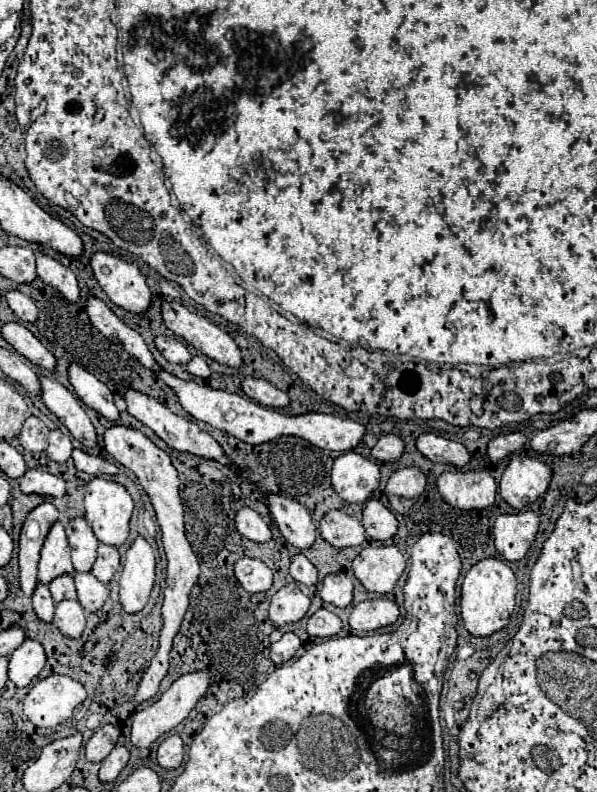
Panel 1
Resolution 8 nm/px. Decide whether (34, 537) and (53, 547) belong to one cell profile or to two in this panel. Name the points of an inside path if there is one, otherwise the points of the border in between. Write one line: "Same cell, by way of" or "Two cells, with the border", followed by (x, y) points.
Two cells, with the border (39, 583), (37, 571), (41, 549), (51, 527), (58, 521)

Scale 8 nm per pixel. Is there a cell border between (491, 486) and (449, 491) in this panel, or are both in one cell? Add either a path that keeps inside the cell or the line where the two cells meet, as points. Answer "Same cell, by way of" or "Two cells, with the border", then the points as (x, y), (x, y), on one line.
Same cell, by way of (470, 493)

